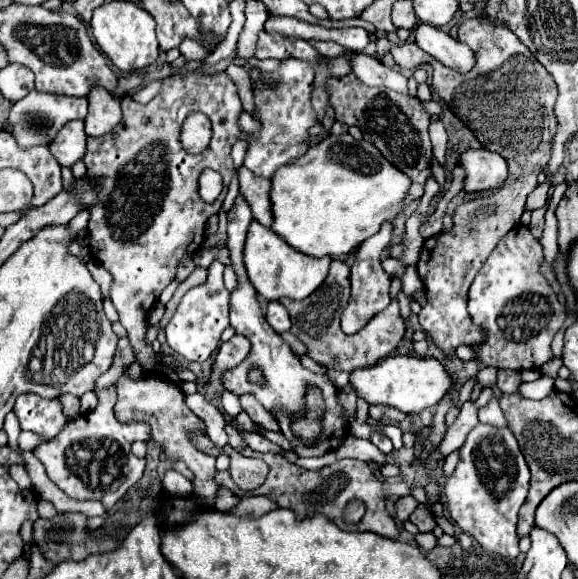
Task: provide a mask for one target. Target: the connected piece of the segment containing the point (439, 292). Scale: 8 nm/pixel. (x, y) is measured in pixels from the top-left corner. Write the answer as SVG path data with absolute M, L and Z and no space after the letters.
M474 16L464 20L458 26L458 40L462 44L468 44L476 56L476 64L472 72L456 72L448 70L446 74L434 74L432 76L432 90L446 102L446 106L474 132L474 136L484 144L486 150L498 152L510 166L510 174L500 190L494 194L474 198L470 202L464 202L454 212L454 226L448 232L440 232L428 240L424 240L420 260L416 264L418 274L424 282L424 288L428 292L428 304L418 314L422 330L432 338L432 342L446 354L454 356L454 350L460 344L478 344L484 340L482 328L472 324L468 316L468 288L472 286L474 276L482 268L484 260L490 256L498 240L512 230L516 224L520 224L520 216L524 212L524 204L528 194L538 186L538 174L544 166L548 166L548 156L552 152L552 136L556 134L556 114L554 114L554 102L556 102L556 84L548 72L544 72L544 66L520 44L520 40L514 36L514 32L498 22L492 22L488 16Z

